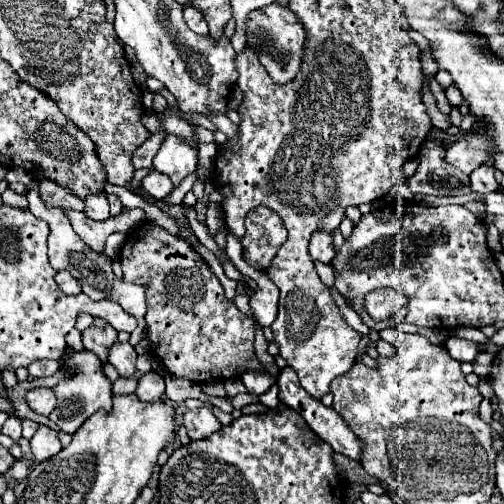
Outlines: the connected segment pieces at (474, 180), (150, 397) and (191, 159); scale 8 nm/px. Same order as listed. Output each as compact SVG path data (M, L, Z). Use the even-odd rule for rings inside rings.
M492 156L488 162L482 164L482 168L476 168L472 174L470 174L470 188L474 192L480 192L480 194L486 194L486 192L492 192L492 190L498 190L500 184L496 182L494 178L494 166L492 166Z
M148 372L138 380L138 388L136 388L136 396L142 402L156 402L164 398L164 380L160 374L156 372Z
M168 136L154 158L154 168L166 174L174 186L180 186L180 182L196 170L196 162L198 156L190 144L184 144L176 136Z

